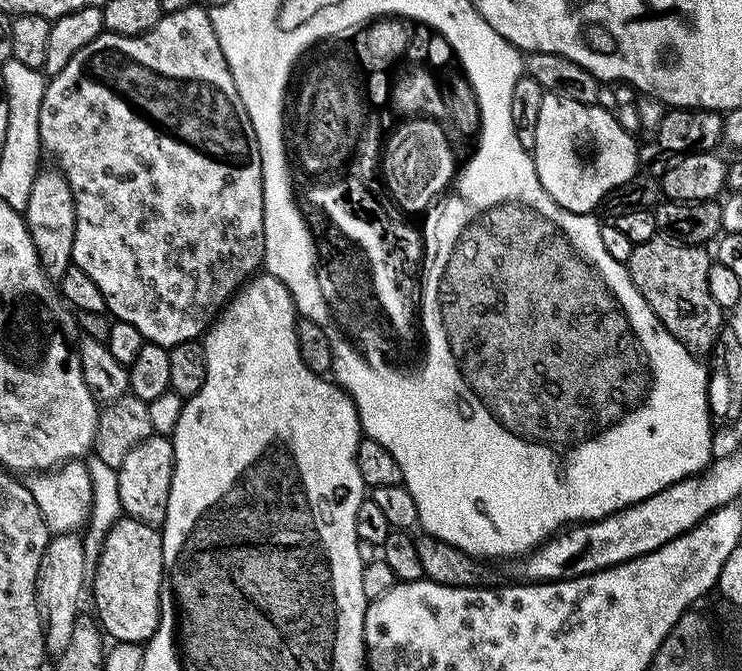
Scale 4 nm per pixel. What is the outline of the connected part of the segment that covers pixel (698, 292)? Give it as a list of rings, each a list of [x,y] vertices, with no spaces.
[[[660,234],[650,242],[635,245],[626,263],[638,294],[646,298],[650,310],[654,310],[664,329],[681,340],[693,354],[707,353],[726,324],[725,313],[710,294],[707,281],[713,263],[707,247],[682,244]]]

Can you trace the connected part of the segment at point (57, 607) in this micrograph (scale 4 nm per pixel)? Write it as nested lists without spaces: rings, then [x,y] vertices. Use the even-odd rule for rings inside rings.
[[[56,534],[48,541],[36,579],[36,604],[44,625],[44,646],[49,653],[66,650],[80,616],[80,599],[86,596],[86,573],[90,565],[84,561],[84,542],[76,534]]]

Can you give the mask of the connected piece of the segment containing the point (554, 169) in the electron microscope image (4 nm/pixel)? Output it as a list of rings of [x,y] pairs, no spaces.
[[[544,92],[538,106],[538,126],[530,142],[538,182],[567,212],[595,213],[604,196],[611,197],[637,175],[638,140],[635,140],[600,104],[574,102],[553,92]]]

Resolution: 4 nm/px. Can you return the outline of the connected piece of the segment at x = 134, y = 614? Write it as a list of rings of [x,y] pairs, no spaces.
[[[121,518],[106,534],[100,557],[90,576],[90,600],[96,603],[96,616],[105,637],[113,636],[116,642],[143,645],[158,630],[160,621],[160,587],[164,581],[164,559],[160,532],[151,524],[131,518]]]

